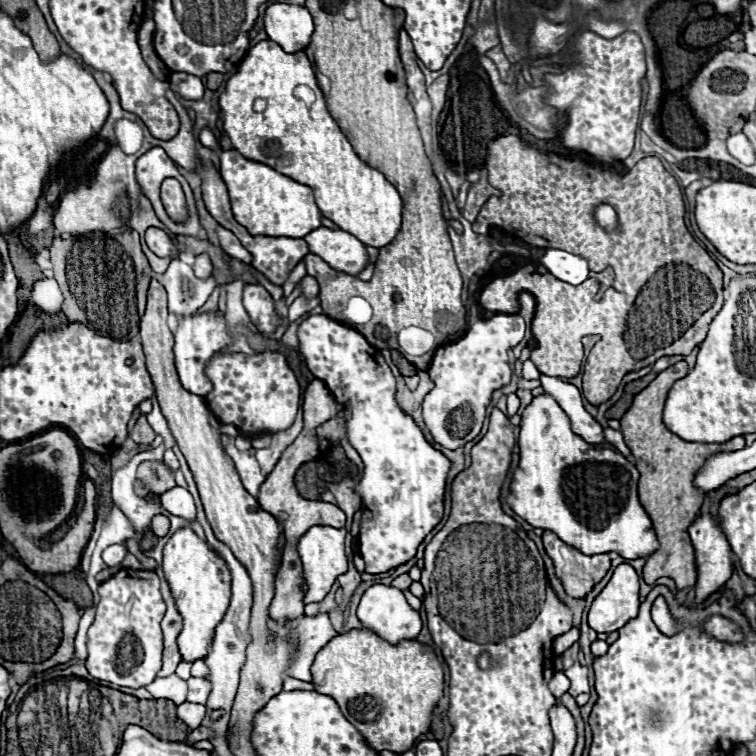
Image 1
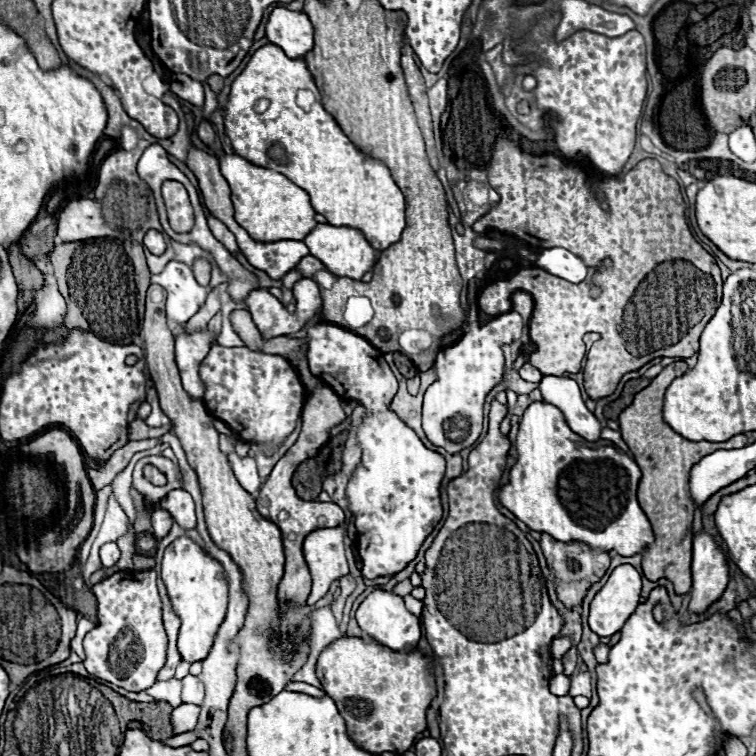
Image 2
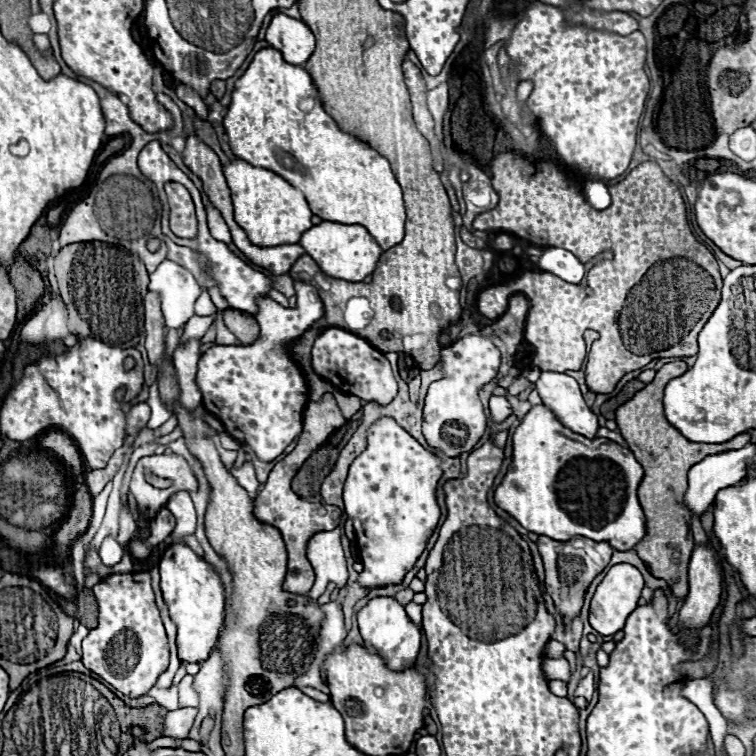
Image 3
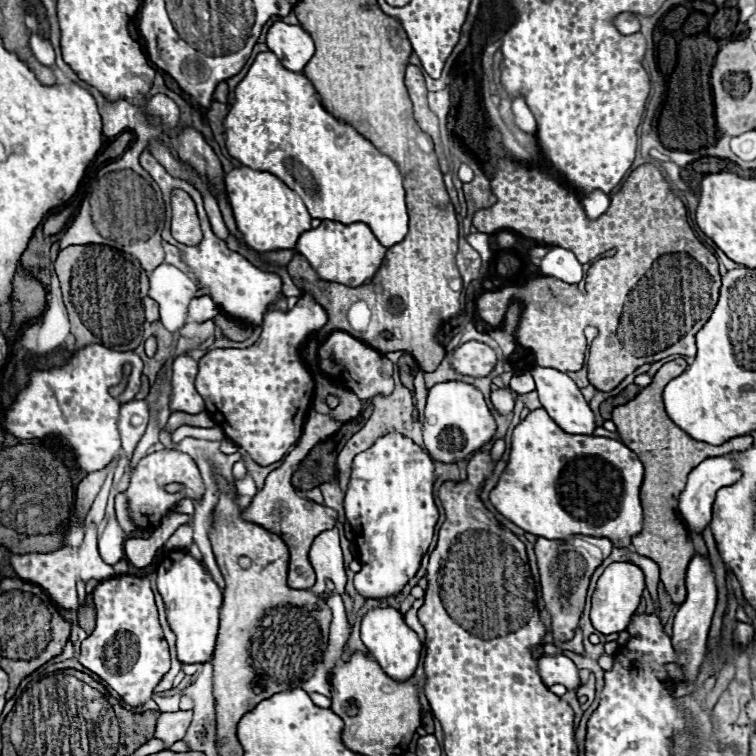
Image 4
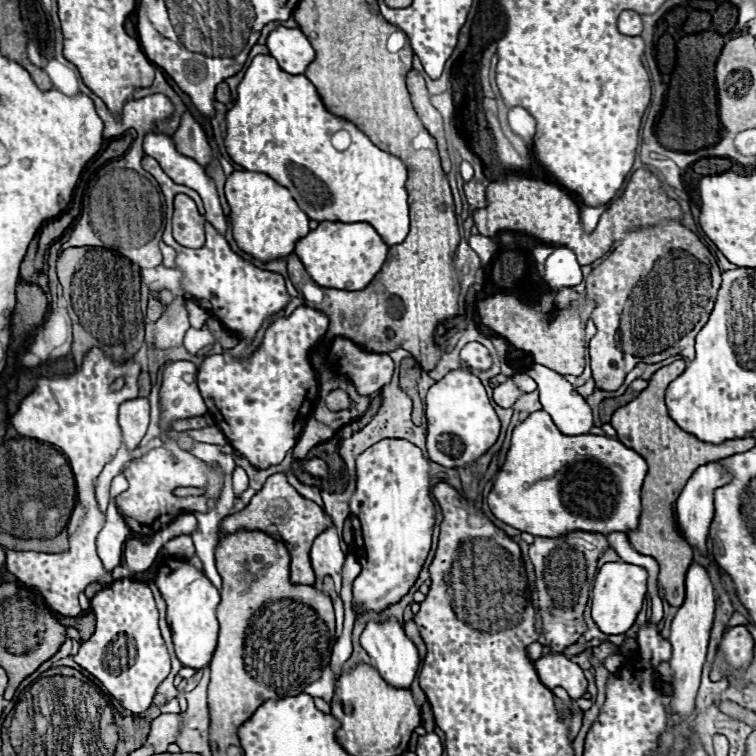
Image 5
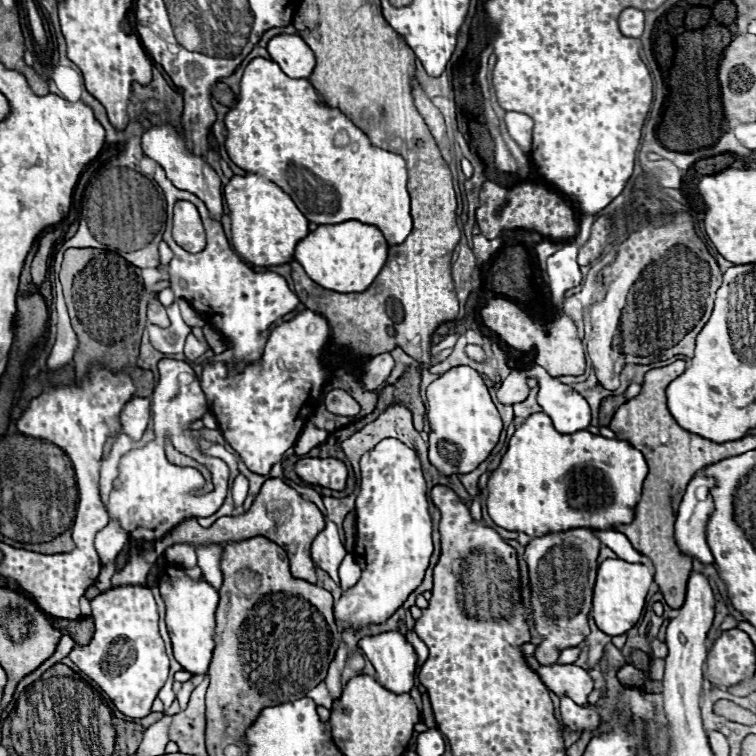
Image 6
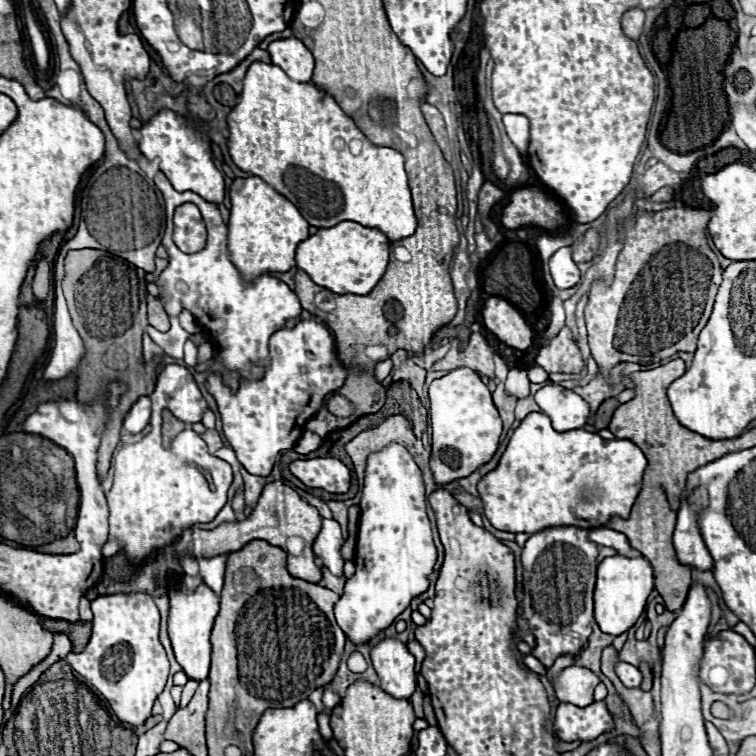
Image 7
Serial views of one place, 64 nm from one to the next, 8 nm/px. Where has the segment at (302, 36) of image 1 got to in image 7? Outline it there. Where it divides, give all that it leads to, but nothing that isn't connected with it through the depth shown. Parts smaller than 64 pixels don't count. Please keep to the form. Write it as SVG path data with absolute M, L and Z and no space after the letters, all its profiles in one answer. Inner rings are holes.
M282 38L274 40L268 46L272 56L272 64L280 66L292 80L296 82L310 82L314 70L312 52L298 40L298 38Z

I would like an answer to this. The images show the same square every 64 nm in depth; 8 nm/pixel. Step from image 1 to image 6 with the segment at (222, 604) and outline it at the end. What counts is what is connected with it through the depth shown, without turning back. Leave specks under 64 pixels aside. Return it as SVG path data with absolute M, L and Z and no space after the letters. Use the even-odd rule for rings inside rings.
M168 566L160 578L160 592L166 602L166 624L170 630L174 656L192 674L206 674L214 650L214 612L218 606L218 590L206 580L192 580L182 566Z

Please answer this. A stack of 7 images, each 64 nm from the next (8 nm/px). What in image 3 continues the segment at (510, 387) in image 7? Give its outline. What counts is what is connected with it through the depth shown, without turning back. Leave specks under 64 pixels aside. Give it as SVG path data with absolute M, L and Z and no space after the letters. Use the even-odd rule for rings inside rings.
M492 396L490 398L490 416L492 416L494 424L506 420L510 414L512 414L512 408L510 408L508 398L504 398L504 396Z

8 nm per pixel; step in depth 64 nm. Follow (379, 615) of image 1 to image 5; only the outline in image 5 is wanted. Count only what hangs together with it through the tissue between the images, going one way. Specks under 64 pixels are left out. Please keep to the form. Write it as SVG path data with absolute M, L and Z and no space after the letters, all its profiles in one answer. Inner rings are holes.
M390 616L386 620L370 620L360 636L360 644L362 648L370 654L374 666L378 668L380 676L392 684L392 686L398 686L398 688L410 688L414 676L416 676L416 670L418 670L418 664L420 664L420 656L418 656L418 648L416 644L406 636L402 624Z

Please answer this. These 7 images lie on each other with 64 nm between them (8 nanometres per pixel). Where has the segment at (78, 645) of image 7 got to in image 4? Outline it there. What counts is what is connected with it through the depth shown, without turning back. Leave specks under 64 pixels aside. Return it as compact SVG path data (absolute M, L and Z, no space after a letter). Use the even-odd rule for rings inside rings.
M88 594L88 600L86 604L82 604L78 608L78 624L90 634L96 626L96 608L94 608L94 602L92 602L92 596Z

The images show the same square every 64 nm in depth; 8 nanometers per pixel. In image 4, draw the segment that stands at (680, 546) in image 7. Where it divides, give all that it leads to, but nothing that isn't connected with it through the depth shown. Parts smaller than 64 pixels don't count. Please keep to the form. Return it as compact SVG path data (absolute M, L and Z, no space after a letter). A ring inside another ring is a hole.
M736 452L732 454L724 454L724 456L714 456L714 458L706 458L704 462L700 462L696 468L692 468L692 472L688 474L688 484L684 488L684 492L680 494L680 514L688 526L688 530L696 530L702 532L706 528L706 524L712 518L712 502L716 498L716 492L724 486L730 486L734 482L738 482L742 478L742 472L736 464Z

